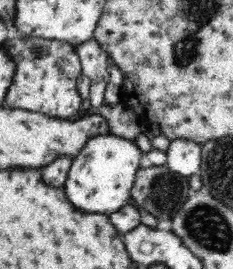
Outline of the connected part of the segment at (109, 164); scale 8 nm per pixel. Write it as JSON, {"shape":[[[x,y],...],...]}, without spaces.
{"shape":[[[112,134],[98,136],[98,139],[92,139],[88,143],[88,147],[71,161],[72,167],[69,169],[68,179],[64,183],[66,199],[70,203],[74,203],[74,207],[82,213],[112,215],[122,209],[127,204],[127,200],[131,198],[135,175],[144,164],[144,154],[136,144]]]}

